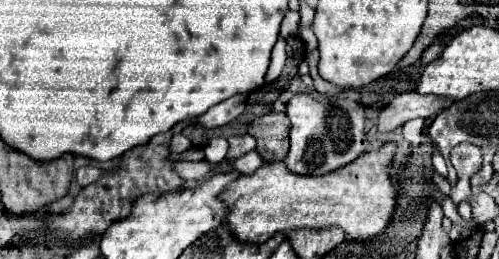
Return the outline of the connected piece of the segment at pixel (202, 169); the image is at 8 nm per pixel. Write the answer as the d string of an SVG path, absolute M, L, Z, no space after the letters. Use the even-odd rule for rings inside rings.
M202 159L202 161L178 161L176 163L176 171L182 175L182 179L190 181L190 179L204 179L216 165L212 165L210 161Z

